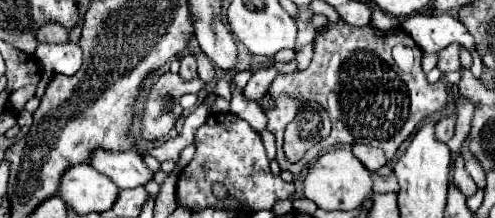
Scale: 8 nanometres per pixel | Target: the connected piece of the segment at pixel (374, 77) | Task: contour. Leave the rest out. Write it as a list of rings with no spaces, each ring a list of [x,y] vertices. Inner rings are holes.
[[[339,18],[339,22],[327,22],[323,32],[319,32],[313,40],[313,60],[309,64],[309,68],[305,70],[295,70],[291,74],[279,74],[273,84],[271,84],[271,94],[275,98],[275,108],[267,110],[267,130],[277,138],[277,162],[281,166],[281,170],[289,170],[293,176],[299,176],[308,163],[306,163],[306,154],[297,164],[289,164],[283,156],[283,132],[285,126],[295,118],[295,102],[297,100],[315,100],[319,102],[327,112],[329,118],[333,122],[333,130],[329,136],[329,142],[333,144],[367,144],[367,146],[377,146],[385,152],[385,156],[391,160],[397,154],[397,148],[401,146],[401,142],[405,138],[409,138],[419,124],[431,116],[433,112],[441,110],[447,102],[447,90],[443,82],[435,82],[431,84],[423,70],[421,64],[417,64],[417,68],[411,74],[405,74],[401,68],[397,68],[397,64],[393,62],[391,50],[395,44],[403,44],[403,46],[413,46],[415,50],[415,62],[421,62],[421,50],[417,48],[417,44],[413,42],[413,38],[405,32],[405,30],[379,30],[373,28],[371,24],[367,24],[365,28],[357,28],[347,24],[343,18]]]

